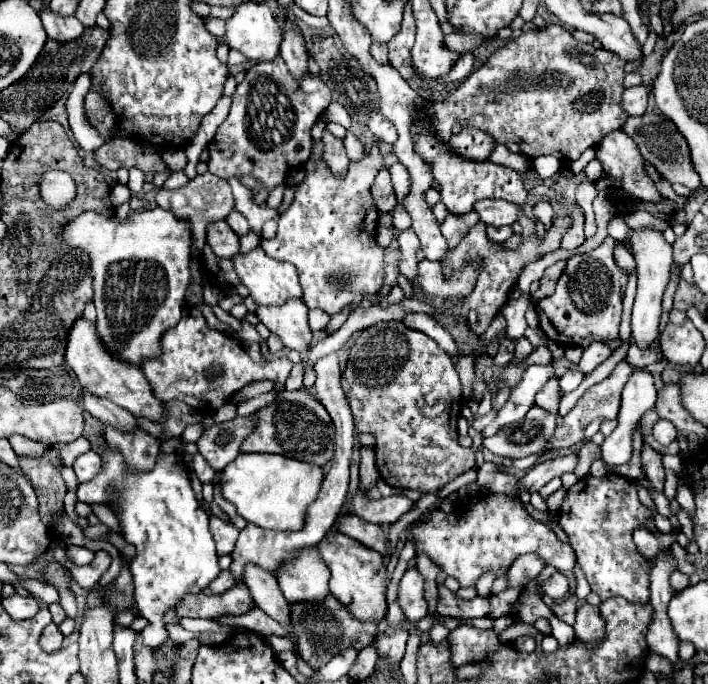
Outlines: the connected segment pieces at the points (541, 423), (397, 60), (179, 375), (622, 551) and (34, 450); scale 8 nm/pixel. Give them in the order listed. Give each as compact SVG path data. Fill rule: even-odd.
M532 406L520 422L504 426L498 434L484 438L484 448L500 458L524 458L546 450L546 438L554 434L556 414L540 406Z
M408 2L406 10L404 10L402 30L388 42L390 64L400 72L400 76L404 80L414 78L414 68L410 66L410 50L414 46L414 34L416 34L416 26L414 26L414 16L412 16L410 2Z
M196 306L186 308L178 326L174 326L174 330L168 330L162 336L162 356L156 360L146 360L142 364L142 372L150 380L154 394L162 398L162 402L182 400L194 410L202 410L202 414L214 414L222 404L226 404L232 398L232 394L236 394L242 386L250 382L274 380L278 384L284 384L284 380L290 374L290 368L292 364L288 358L254 362L248 356L246 348L234 336L212 330ZM216 364L220 364L224 372L220 378L208 380L204 372Z
M612 474L602 476L602 478L586 476L566 492L558 520L560 520L562 530L570 538L570 544L572 544L576 556L578 556L578 564L584 570L584 576L586 576L592 592L596 592L600 596L600 600L606 600L606 598L612 598L612 596L622 596L622 598L626 598L628 602L634 602L634 604L646 604L650 600L652 560L644 558L636 550L636 544L632 542L632 532L640 524L648 522L652 516L654 516L654 512L640 502L634 482L630 482L628 478L624 478L620 474L614 474L614 478L612 478Z
M16 434L16 436L10 436L8 440L10 440L10 444L12 444L12 448L14 448L14 452L18 456L32 456L32 458L36 458L36 456L44 454L44 444L32 442L32 440L24 438L24 436Z

